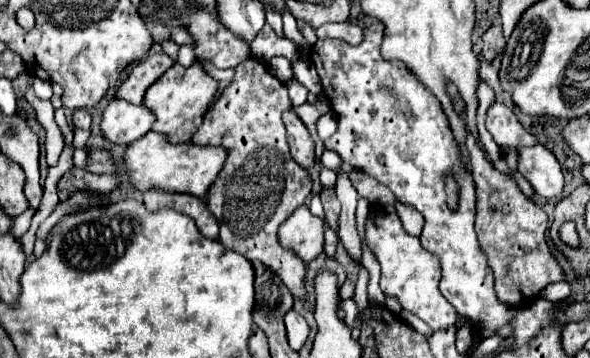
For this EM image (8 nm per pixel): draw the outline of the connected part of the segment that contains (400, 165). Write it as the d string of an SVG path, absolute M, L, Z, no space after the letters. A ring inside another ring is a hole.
M375 23L365 29L365 39L357 47L337 39L321 39L313 45L311 61L321 77L323 95L337 117L337 131L329 137L325 149L335 151L353 169L375 177L391 189L397 201L413 205L425 217L419 239L423 249L435 253L441 261L439 291L461 317L467 317L481 331L479 339L491 337L497 329L511 323L519 309L507 309L495 297L493 273L473 231L475 185L471 173L461 165L459 147L439 101L423 89L415 75L407 73L403 63L385 61L379 55L381 39L383 25ZM447 171L453 171L461 185L457 211L447 207L443 181Z

